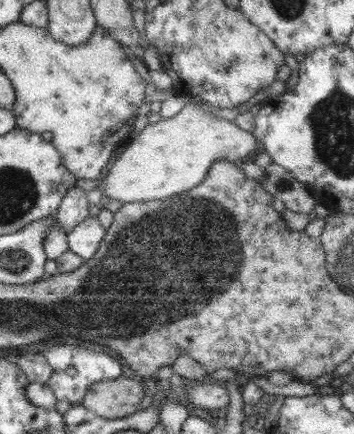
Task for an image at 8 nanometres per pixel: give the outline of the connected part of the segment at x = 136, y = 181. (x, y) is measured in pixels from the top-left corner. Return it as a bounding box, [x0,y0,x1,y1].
[100,104,262,204]

